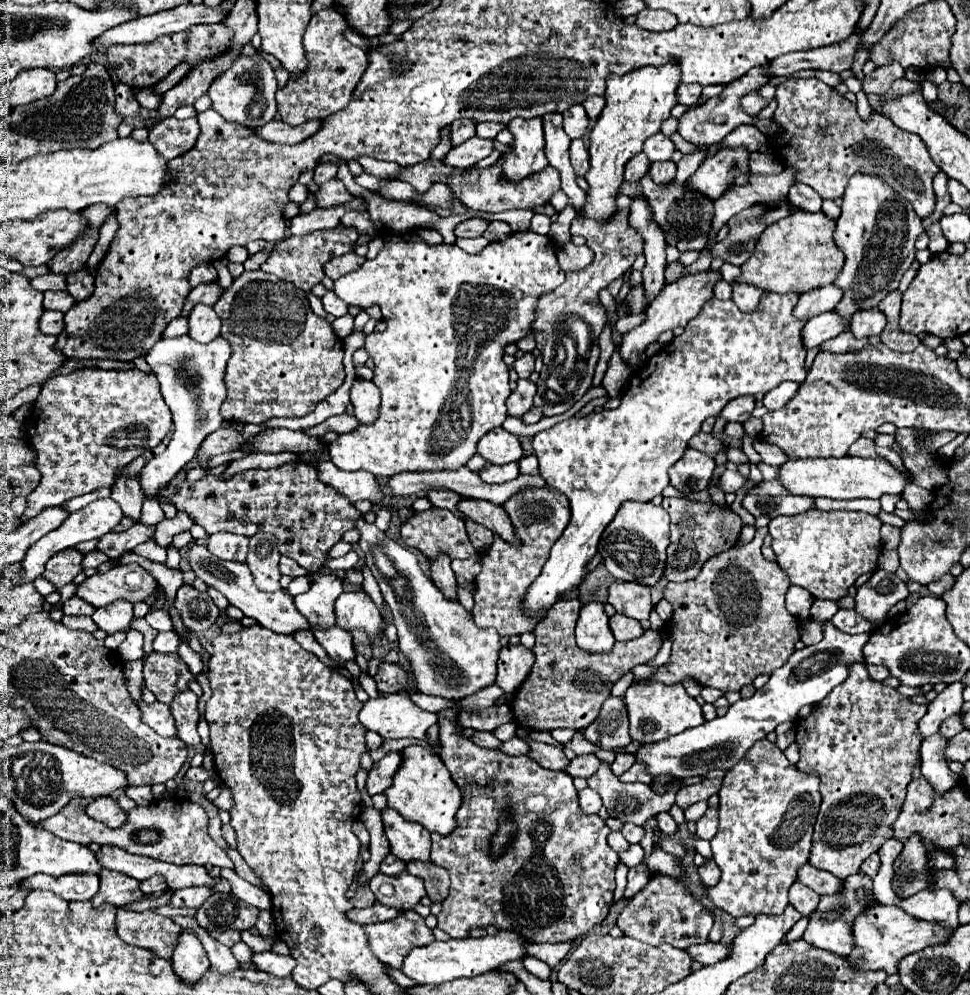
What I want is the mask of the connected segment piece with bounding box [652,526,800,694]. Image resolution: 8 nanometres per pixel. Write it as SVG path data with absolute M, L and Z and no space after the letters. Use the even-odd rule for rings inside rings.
M768 526L758 528L756 538L750 544L734 546L728 552L716 554L714 558L710 558L710 562L706 562L696 580L682 584L668 582L668 586L664 588L664 598L672 602L674 616L672 620L668 620L666 628L674 636L674 644L670 662L658 668L658 672L652 676L654 680L674 684L684 678L692 678L702 686L712 686L726 694L732 690L738 692L742 686L752 684L758 674L770 674L772 670L786 664L786 660L794 652L794 644L800 640L798 620L784 608L784 596L790 588L786 572L778 566L778 562L766 560L760 552L767 534Z

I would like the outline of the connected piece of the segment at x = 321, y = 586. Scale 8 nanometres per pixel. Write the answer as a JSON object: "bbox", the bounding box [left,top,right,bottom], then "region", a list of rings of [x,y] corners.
{"bbox":[294,574,342,624],"region":[[[308,574],[312,584],[294,598],[296,608],[306,614],[312,624],[334,624],[334,602],[342,594],[342,580],[334,574]]]}

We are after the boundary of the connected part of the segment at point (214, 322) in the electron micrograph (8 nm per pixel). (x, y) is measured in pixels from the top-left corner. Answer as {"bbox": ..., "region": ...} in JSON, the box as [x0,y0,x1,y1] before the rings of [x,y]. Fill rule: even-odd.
{"bbox":[188,304,220,342],"region":[[[196,304],[190,310],[188,322],[190,322],[190,332],[188,334],[196,342],[210,342],[220,334],[220,318],[218,318],[218,314],[214,312],[212,306]]]}

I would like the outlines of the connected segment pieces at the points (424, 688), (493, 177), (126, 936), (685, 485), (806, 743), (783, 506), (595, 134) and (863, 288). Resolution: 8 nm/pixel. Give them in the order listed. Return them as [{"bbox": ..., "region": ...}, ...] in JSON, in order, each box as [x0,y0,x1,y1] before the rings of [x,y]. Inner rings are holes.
[{"bbox":[356,518,502,700],"region":[[[364,518],[356,522],[356,528],[362,532],[360,550],[366,556],[366,566],[372,570],[384,602],[392,610],[394,626],[398,628],[398,650],[410,660],[416,690],[448,700],[462,700],[492,686],[496,682],[496,662],[502,648],[500,634],[494,628],[478,628],[470,610],[456,600],[444,598],[434,582],[430,582],[430,578],[420,570],[416,556],[406,546],[394,542]],[[380,552],[384,552],[396,566],[398,574],[406,578],[408,586],[400,588],[400,592],[392,588],[392,580],[378,570],[376,554]]]},{"bbox":[398,158,560,212],"region":[[[500,158],[492,166],[470,168],[468,172],[460,172],[460,168],[446,166],[442,160],[426,160],[426,162],[418,162],[414,166],[402,168],[400,174],[398,174],[398,180],[412,184],[412,188],[418,194],[428,192],[430,184],[442,182],[450,188],[454,202],[460,202],[466,208],[482,210],[482,212],[504,212],[504,210],[516,210],[516,208],[534,208],[538,204],[546,204],[550,200],[550,196],[560,188],[560,174],[552,166],[546,166],[546,170],[532,174],[532,176],[528,176],[520,182],[512,182],[512,180],[504,178]]]},{"bbox":[116,908,182,960],"region":[[[118,908],[116,928],[118,928],[118,936],[126,944],[154,950],[154,954],[166,960],[172,958],[174,946],[178,942],[178,934],[182,930],[168,916],[162,916],[154,910],[134,912],[126,908]]]},{"bbox":[670,448,714,496],"region":[[[686,448],[684,456],[670,468],[670,486],[680,490],[684,496],[702,492],[710,484],[714,468],[714,458],[694,448]]]},{"bbox":[796,662,926,880],"region":[[[856,662],[848,668],[848,678],[838,684],[822,702],[818,702],[808,718],[796,720],[796,744],[800,748],[796,768],[806,774],[816,774],[820,778],[822,794],[808,860],[814,868],[832,872],[842,880],[856,874],[860,864],[890,838],[890,826],[902,810],[906,786],[912,780],[912,770],[920,762],[920,744],[924,738],[918,734],[918,722],[926,710],[926,706],[914,704],[896,688],[872,680],[866,664]]]},{"bbox":[744,480,814,516],"region":[[[780,480],[760,482],[756,488],[752,488],[744,498],[744,508],[754,516],[794,516],[802,514],[814,508],[814,498],[810,496],[796,496],[784,488]]]},{"bbox":[580,62,680,222],"region":[[[674,62],[654,68],[646,66],[634,74],[610,76],[606,90],[606,106],[590,132],[590,170],[584,176],[588,182],[586,204],[580,208],[582,218],[594,218],[606,222],[616,214],[616,196],[622,186],[622,174],[626,162],[642,152],[642,144],[648,136],[660,132],[660,124],[670,118],[670,110],[676,106],[676,88],[680,84],[678,66]]]},{"bbox":[834,172,924,318],"region":[[[856,172],[850,178],[840,208],[842,214],[838,218],[834,242],[844,252],[846,264],[834,284],[844,290],[844,298],[834,310],[842,314],[842,318],[850,318],[858,310],[878,306],[886,294],[898,290],[902,274],[916,258],[914,242],[918,234],[924,232],[924,226],[906,198],[880,178],[864,172]]]}]

